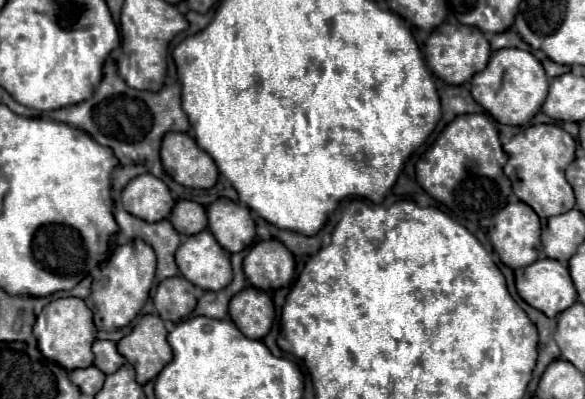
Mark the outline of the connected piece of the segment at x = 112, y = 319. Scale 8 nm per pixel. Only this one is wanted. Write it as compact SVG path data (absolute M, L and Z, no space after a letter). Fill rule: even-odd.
M134 240L130 244L118 246L110 256L106 268L100 268L92 276L91 295L85 299L93 312L94 324L98 331L113 331L130 324L148 300L156 270L154 250L144 240Z

